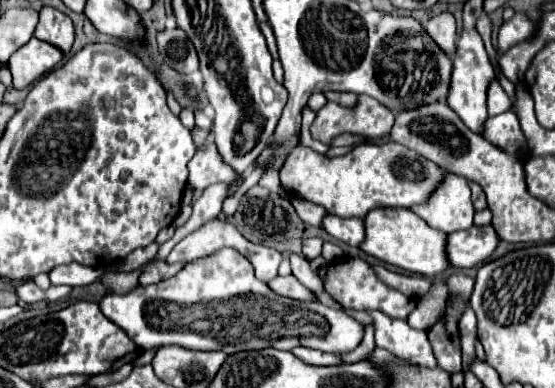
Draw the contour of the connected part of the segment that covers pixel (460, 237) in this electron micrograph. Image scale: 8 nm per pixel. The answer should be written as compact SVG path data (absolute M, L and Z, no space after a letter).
M473 224L469 230L461 230L457 234L447 236L449 262L455 268L473 268L489 260L497 244L499 244L499 236L493 224L487 226Z

